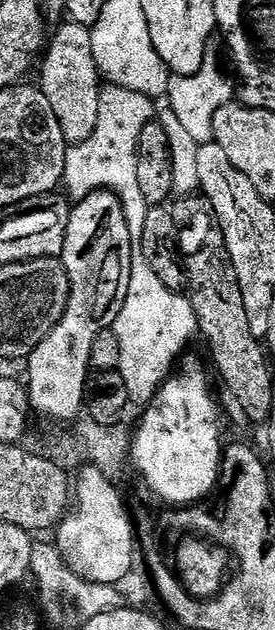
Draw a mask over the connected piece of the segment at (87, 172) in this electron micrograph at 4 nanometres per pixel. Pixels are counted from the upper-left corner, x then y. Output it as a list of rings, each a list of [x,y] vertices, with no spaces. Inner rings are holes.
[[[105,84],[98,99],[98,123],[94,126],[94,135],[82,143],[71,146],[64,160],[63,188],[67,196],[79,199],[107,189],[115,195],[122,205],[126,227],[130,229],[130,239],[138,243],[142,239],[142,227],[146,220],[146,211],[150,208],[143,197],[138,184],[136,170],[136,148],[138,135],[157,116],[153,98],[126,87]]]

